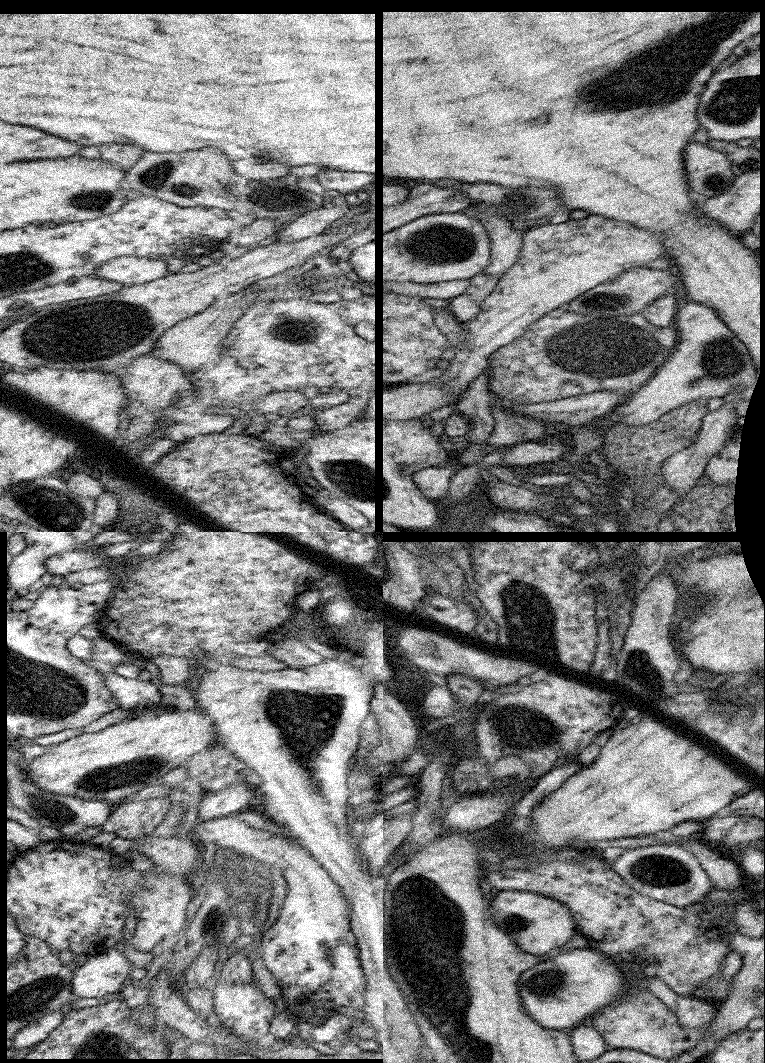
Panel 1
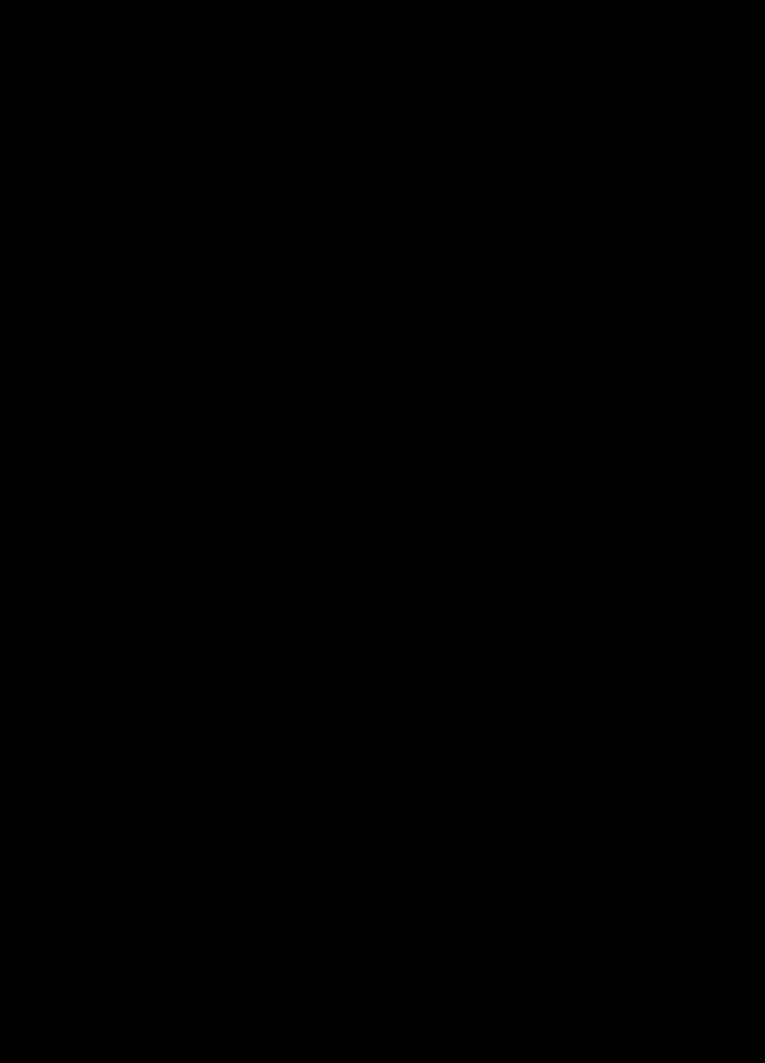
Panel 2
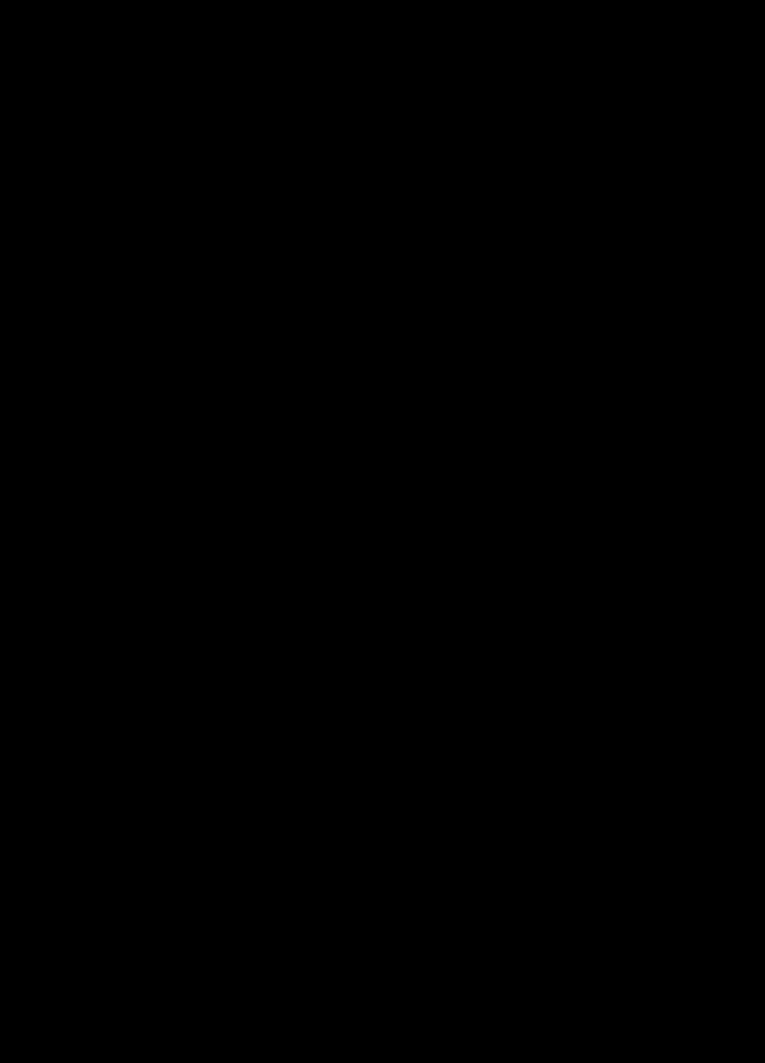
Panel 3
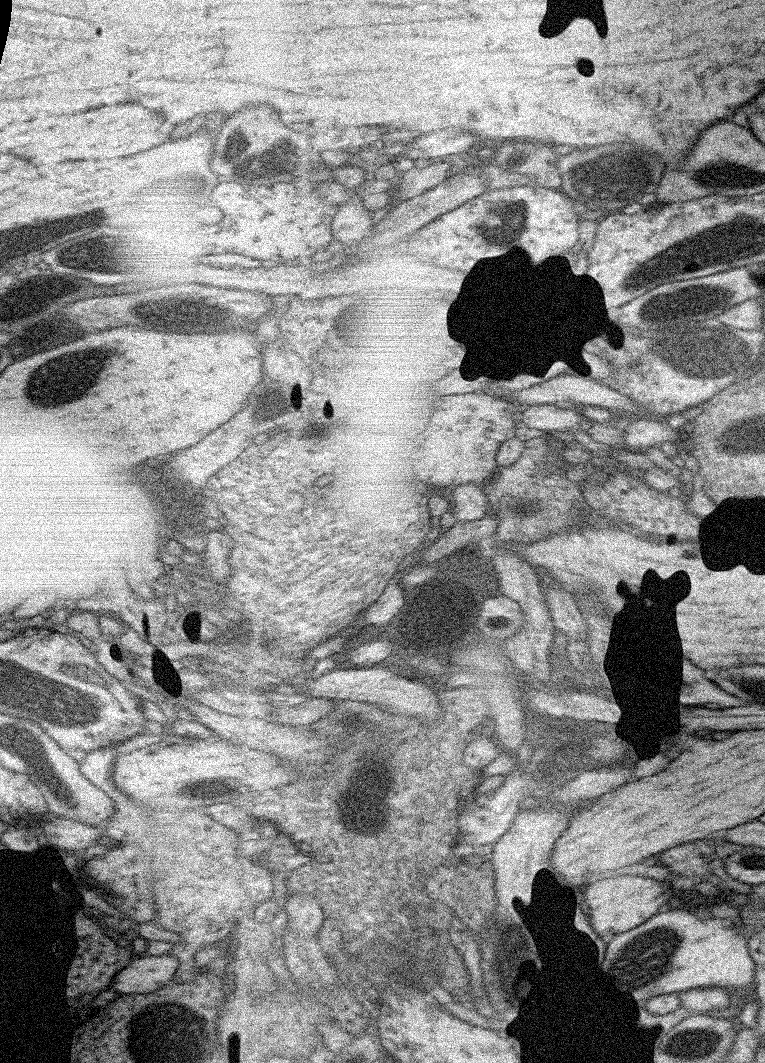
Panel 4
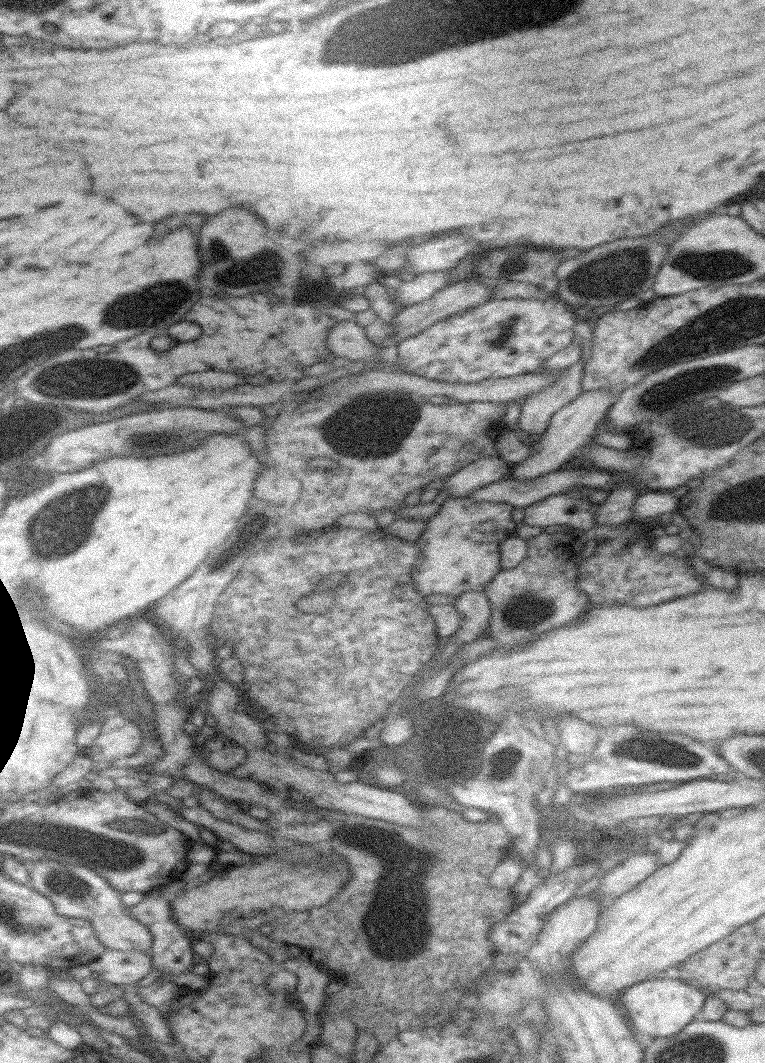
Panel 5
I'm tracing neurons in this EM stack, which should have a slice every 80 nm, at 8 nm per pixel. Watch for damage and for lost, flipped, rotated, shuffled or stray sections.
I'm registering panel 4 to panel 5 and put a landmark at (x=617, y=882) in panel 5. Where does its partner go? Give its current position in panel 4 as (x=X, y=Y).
(x=601, y=780)

